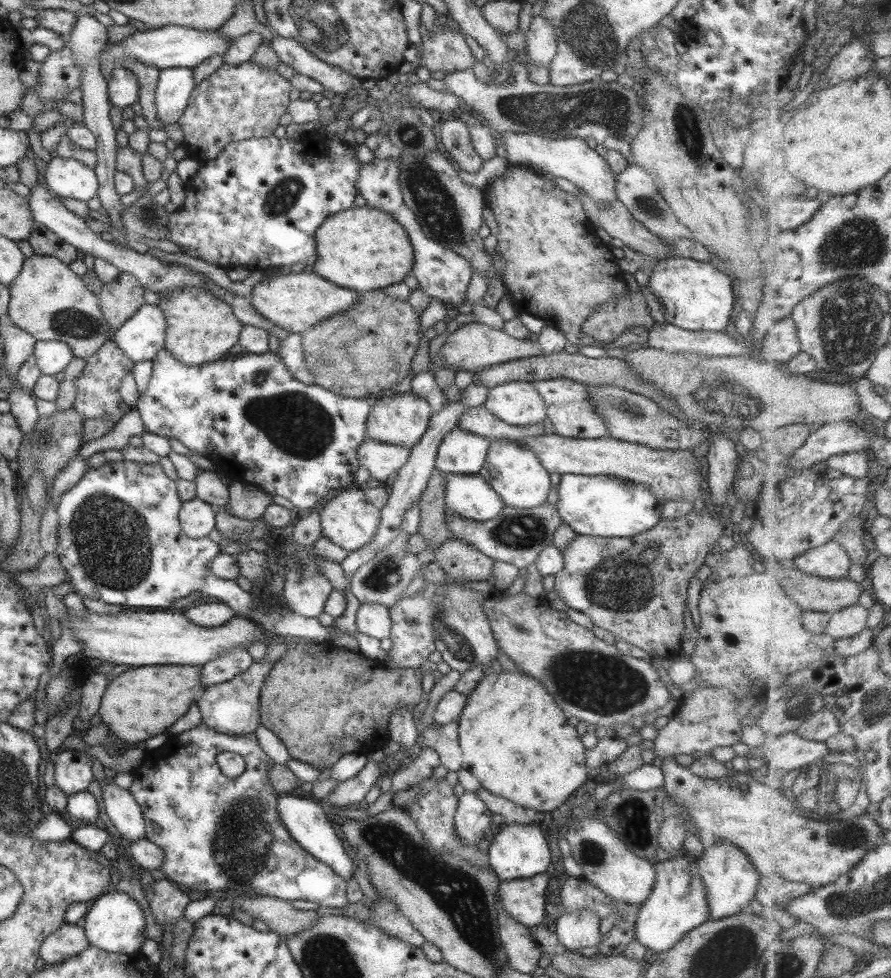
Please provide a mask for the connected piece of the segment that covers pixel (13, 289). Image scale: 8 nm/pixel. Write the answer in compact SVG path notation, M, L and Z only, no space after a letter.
M31 255L24 257L19 274L8 286L9 300L7 307L11 322L22 331L28 332L33 341L59 341L71 348L73 357L91 356L104 342L111 341L114 332L108 330L108 324L98 307L99 299L85 287L81 277L75 275L66 264L54 256Z

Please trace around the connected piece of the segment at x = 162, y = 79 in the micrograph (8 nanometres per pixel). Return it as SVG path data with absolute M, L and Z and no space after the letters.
M173 67L159 70L153 106L162 127L179 121L194 86L192 68Z

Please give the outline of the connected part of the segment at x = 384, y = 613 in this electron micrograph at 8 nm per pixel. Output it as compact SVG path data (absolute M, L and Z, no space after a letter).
M373 603L358 606L355 616L355 630L369 637L383 640L390 636L388 607Z

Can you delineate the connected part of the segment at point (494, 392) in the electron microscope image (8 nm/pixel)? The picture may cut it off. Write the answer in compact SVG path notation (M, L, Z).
M511 381L494 385L482 404L497 420L514 427L542 422L545 407L532 383Z

